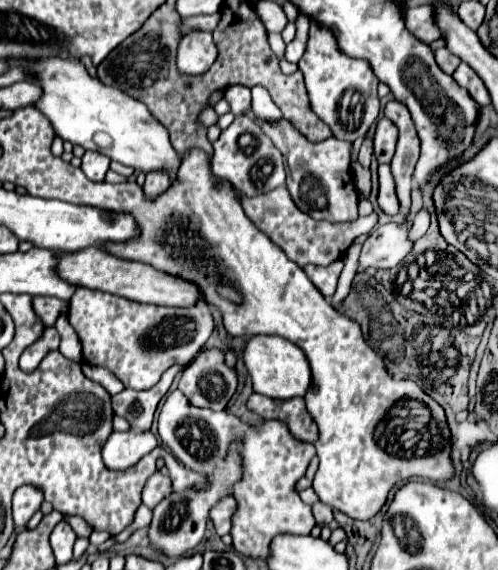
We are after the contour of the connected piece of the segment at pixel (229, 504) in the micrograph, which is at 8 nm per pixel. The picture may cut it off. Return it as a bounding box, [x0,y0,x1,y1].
[210,497,236,537]

